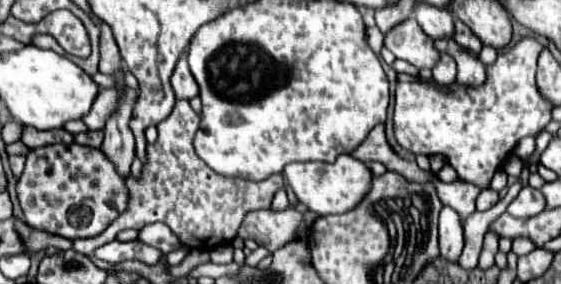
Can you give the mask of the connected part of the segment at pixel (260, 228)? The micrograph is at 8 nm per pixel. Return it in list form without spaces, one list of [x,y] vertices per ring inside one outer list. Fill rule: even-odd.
[[[290,190],[290,204],[286,210],[248,212],[238,230],[238,238],[242,238],[242,240],[252,238],[258,244],[266,246],[270,252],[278,250],[286,242],[294,240],[294,232],[302,220],[302,214],[296,210],[296,204],[298,204],[298,198]]]

